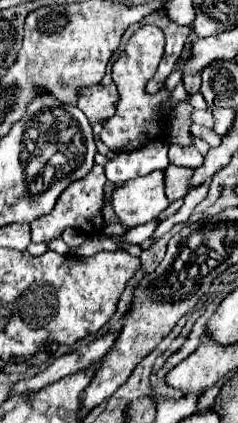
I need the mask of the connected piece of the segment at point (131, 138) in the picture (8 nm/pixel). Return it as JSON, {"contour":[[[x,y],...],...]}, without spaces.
{"contour":[[[145,25],[131,35],[125,51],[113,63],[113,81],[119,91],[119,103],[117,103],[117,113],[113,115],[113,119],[105,121],[103,131],[99,135],[109,149],[123,147],[127,151],[133,151],[149,143],[147,139],[155,139],[157,135],[163,135],[163,123],[159,121],[159,111],[161,111],[161,103],[168,99],[170,94],[165,88],[153,95],[145,93],[147,81],[153,77],[155,65],[161,61],[163,47],[165,47],[165,37],[161,29],[153,25]]]}

